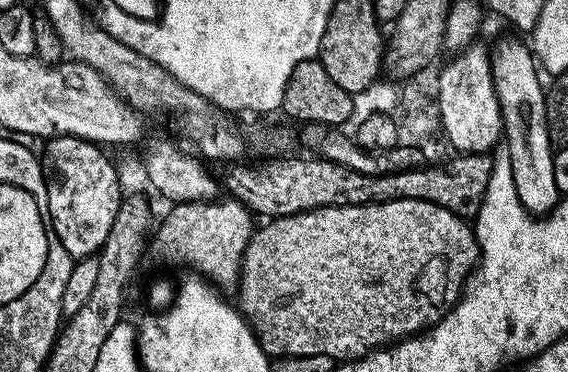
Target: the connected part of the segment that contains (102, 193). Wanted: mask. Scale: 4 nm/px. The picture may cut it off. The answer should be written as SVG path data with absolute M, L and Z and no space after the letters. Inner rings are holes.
M55 137L44 142L45 157L40 158L41 168L45 175L47 187L47 221L59 235L59 243L74 259L92 257L100 254L107 234L111 231L111 223L115 223L115 215L119 211L123 200L121 193L121 177L115 166L109 162L109 157L102 146L85 141L81 137Z

